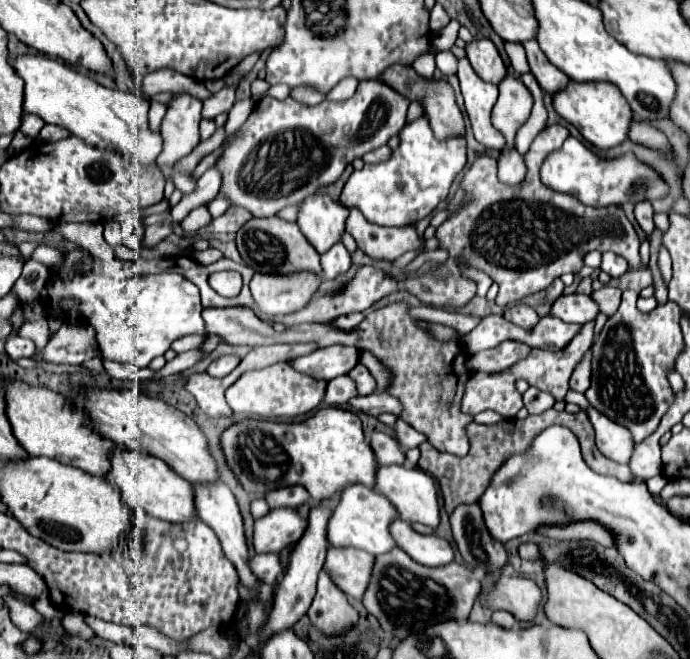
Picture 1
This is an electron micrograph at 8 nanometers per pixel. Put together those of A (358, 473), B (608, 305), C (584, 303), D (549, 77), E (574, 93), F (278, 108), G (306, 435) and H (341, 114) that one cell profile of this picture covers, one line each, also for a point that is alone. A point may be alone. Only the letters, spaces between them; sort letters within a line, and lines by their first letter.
A G
B
C
D
E
F H

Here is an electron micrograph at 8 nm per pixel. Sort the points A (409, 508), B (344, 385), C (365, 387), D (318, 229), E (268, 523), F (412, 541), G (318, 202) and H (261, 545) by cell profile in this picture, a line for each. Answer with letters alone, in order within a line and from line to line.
A
B
C
D G
E H
F

